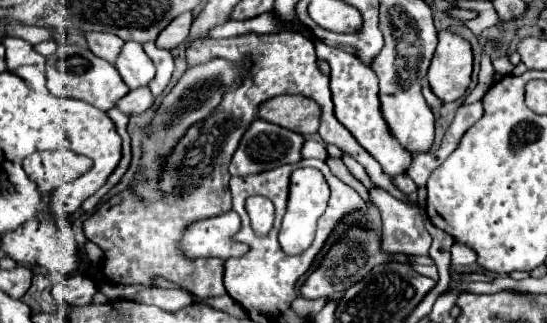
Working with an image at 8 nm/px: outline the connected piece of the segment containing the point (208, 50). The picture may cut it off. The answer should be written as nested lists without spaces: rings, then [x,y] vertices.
[[[291,31],[291,33],[269,33],[269,35],[257,35],[249,33],[243,37],[229,37],[229,39],[209,39],[209,41],[195,41],[187,47],[187,63],[197,65],[211,57],[227,57],[231,61],[239,61],[243,57],[253,59],[253,67],[247,73],[243,85],[231,93],[223,95],[223,101],[219,109],[203,119],[201,123],[195,123],[189,127],[189,131],[183,135],[181,143],[177,145],[177,151],[169,157],[169,163],[165,165],[163,175],[163,191],[169,193],[165,199],[143,205],[129,189],[123,193],[117,193],[109,201],[101,204],[101,207],[91,215],[84,223],[85,235],[89,241],[99,245],[105,251],[105,265],[103,275],[111,283],[151,283],[151,277],[159,275],[167,281],[191,291],[197,297],[219,297],[225,295],[223,275],[221,275],[221,263],[223,259],[185,259],[177,251],[177,243],[181,237],[181,231],[197,219],[207,219],[213,215],[221,215],[231,209],[231,195],[229,195],[229,159],[233,151],[237,149],[237,143],[241,135],[245,133],[245,127],[257,117],[257,107],[275,97],[283,94],[299,94],[313,99],[321,107],[321,125],[319,125],[319,137],[325,143],[337,145],[343,153],[357,159],[371,181],[385,191],[393,193],[397,199],[401,197],[405,201],[405,193],[401,193],[393,183],[391,177],[381,173],[381,165],[361,147],[357,141],[349,135],[341,123],[337,123],[333,115],[333,103],[331,103],[331,91],[329,91],[329,79],[321,75],[317,69],[317,57],[315,57],[315,45],[309,37],[303,33]]]

